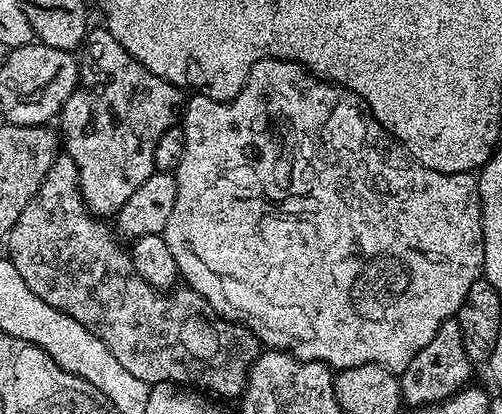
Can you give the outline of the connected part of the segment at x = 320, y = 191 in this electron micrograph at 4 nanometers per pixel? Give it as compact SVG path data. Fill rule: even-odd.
M290 60L255 62L243 90L228 102L190 95L183 112L183 127L183 158L175 170L175 210L171 210L171 218L167 218L163 233L171 258L175 258L180 279L194 288L212 306L216 315L250 328L266 349L290 352L301 360L323 362L333 370L378 364L399 374L407 370L411 358L435 338L435 330L439 330L443 322L456 317L467 298L467 290L482 279L485 259L477 176L471 172L443 174L427 170L427 166L413 159L405 147L369 115L356 94L328 80L317 79L302 64Z

